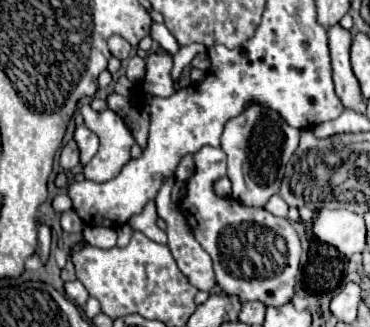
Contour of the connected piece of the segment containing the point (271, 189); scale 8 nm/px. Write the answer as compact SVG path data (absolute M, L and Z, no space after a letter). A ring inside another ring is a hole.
M248 102L240 116L234 116L224 126L222 150L228 156L228 178L232 182L232 198L244 206L264 206L270 196L280 190L284 166L296 152L300 140L300 130L286 124L286 120L264 108L262 104Z

